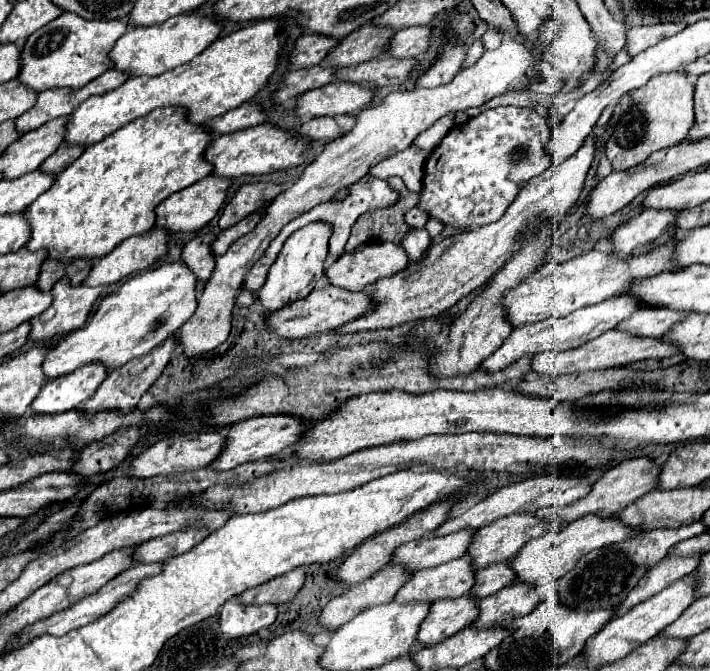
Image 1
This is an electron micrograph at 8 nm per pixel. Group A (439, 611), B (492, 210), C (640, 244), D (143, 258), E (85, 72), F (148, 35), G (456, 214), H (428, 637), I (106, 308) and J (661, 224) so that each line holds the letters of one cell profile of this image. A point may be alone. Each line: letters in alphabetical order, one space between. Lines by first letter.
A H
B G
C J
D
E
F
I

